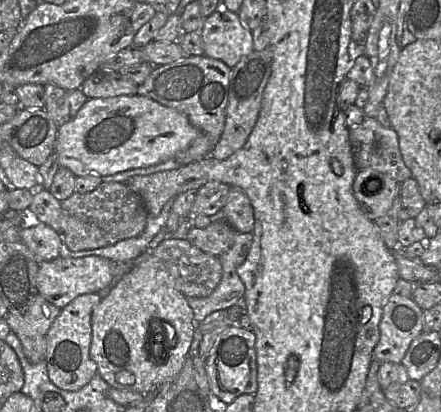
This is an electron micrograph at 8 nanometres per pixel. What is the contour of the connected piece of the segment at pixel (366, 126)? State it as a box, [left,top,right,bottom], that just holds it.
[349,117,412,183]

